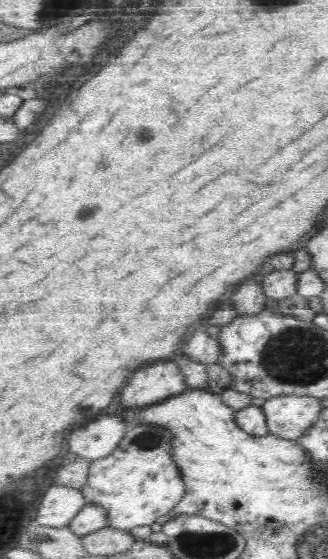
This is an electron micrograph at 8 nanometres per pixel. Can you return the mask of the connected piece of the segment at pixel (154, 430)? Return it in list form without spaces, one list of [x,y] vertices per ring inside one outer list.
[[[139,421],[129,426],[111,455],[93,461],[89,479],[81,491],[88,503],[103,505],[110,512],[110,527],[132,532],[157,528],[162,516],[185,497],[185,479],[173,455],[175,439],[177,435],[169,427]]]

